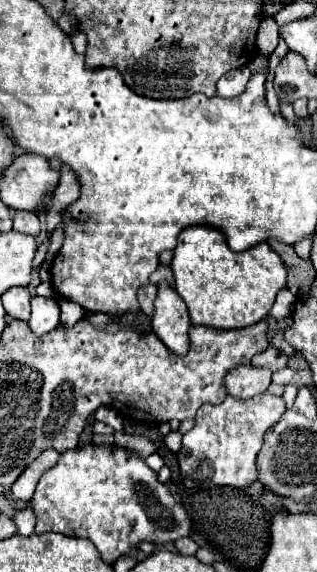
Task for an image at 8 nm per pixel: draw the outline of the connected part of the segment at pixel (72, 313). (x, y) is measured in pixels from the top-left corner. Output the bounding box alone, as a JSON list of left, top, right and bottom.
[59,297,85,327]

